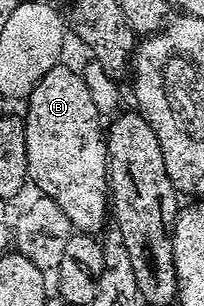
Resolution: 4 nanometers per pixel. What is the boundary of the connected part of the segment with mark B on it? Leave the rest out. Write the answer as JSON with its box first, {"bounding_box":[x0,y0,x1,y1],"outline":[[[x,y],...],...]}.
{"bounding_box":[25,63,109,235],"outline":[[[60,63],[50,69],[33,87],[25,102],[25,143],[27,144],[27,176],[44,197],[53,199],[69,219],[72,230],[92,235],[102,234],[109,221],[109,182],[107,180],[107,142],[101,116],[93,105],[89,87],[82,72],[66,69]]]}

